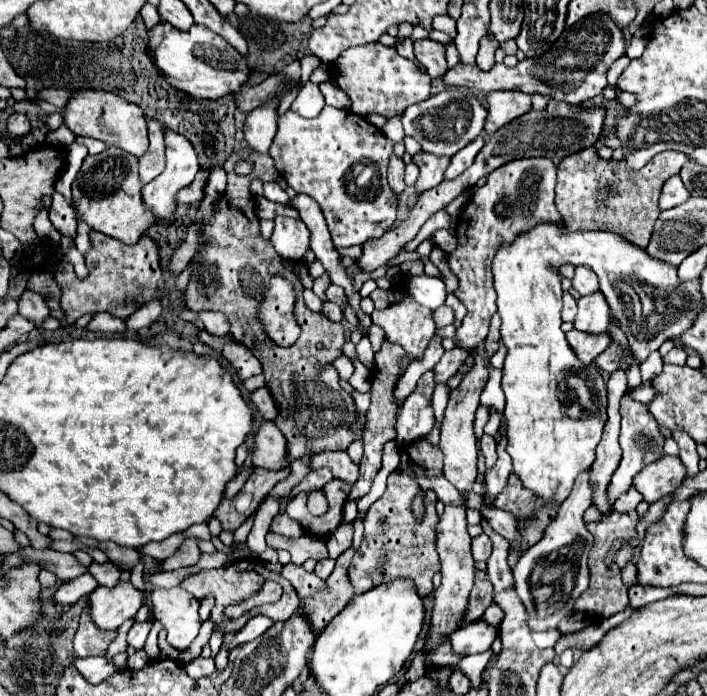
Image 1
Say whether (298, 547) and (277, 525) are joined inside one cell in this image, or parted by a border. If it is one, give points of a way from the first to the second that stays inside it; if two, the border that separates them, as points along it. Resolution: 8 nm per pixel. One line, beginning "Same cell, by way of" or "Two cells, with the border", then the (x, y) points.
Two cells, with the border (269, 531), (276, 534), (281, 534), (282, 536), (287, 536), (288, 538), (300, 538), (300, 536), (306, 534)

